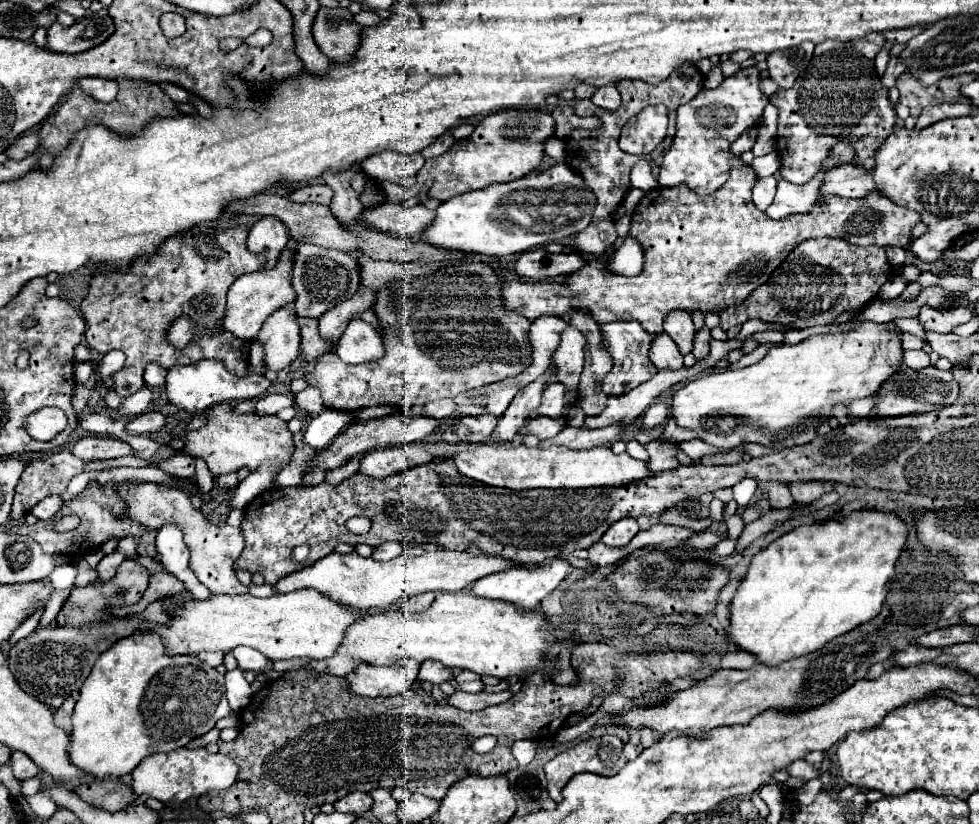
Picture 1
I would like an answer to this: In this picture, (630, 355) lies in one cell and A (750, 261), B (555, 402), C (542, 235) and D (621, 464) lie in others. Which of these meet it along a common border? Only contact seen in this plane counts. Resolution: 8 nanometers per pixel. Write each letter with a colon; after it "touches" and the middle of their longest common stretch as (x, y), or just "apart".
A: touches (630, 320)
B: apart
C: apart
D: apart

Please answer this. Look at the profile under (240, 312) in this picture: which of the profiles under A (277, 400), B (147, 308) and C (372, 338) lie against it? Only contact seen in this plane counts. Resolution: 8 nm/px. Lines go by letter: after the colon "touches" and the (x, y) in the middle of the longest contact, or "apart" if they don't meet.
A: apart
B: touches (226, 306)
C: apart

